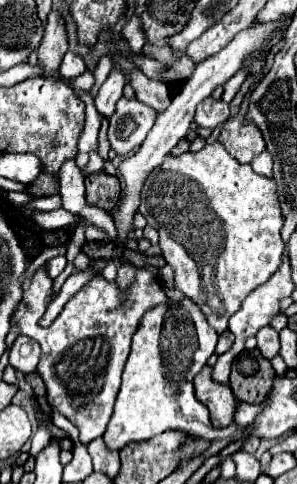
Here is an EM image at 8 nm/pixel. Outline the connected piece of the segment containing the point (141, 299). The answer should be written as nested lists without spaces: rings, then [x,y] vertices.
[[[139,268],[135,284],[123,296],[119,296],[115,282],[105,282],[101,276],[95,276],[65,304],[57,320],[45,328],[47,340],[45,344],[41,342],[43,354],[37,372],[45,382],[47,400],[77,426],[83,444],[103,436],[121,386],[121,372],[131,350],[131,336],[141,316],[161,302],[167,302],[167,296],[159,280],[147,268]]]

